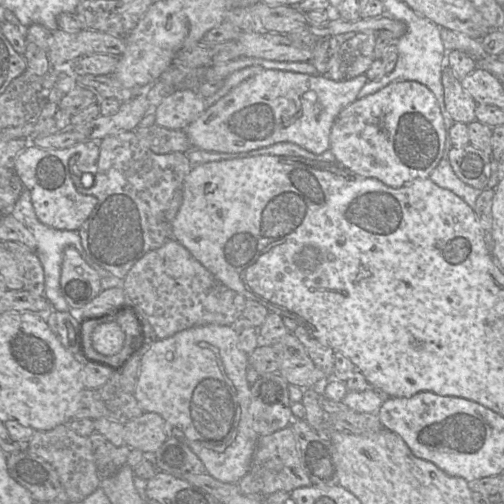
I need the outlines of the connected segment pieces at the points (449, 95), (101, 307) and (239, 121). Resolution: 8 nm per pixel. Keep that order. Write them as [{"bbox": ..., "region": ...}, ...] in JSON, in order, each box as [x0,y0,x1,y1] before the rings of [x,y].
[{"bbox":[441,67,477,124],"region":[[[449,67],[443,69],[441,82],[444,92],[445,108],[453,120],[465,124],[475,121],[475,108],[477,103],[464,90],[460,80]]]},{"bbox":[69,287,127,322],"region":[[[121,287],[102,290],[92,301],[81,308],[70,309],[69,312],[79,322],[105,315],[117,309],[127,298]]]},{"bbox":[185,69,367,154],"region":[[[265,69],[208,107],[185,132],[192,147],[209,152],[240,153],[290,142],[313,154],[322,154],[329,149],[330,133],[336,118],[344,108],[358,99],[359,91],[367,82],[364,74],[348,80],[332,80],[323,75]]]}]

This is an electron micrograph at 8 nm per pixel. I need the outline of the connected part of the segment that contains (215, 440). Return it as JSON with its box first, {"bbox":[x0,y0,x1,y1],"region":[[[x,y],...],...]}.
{"bbox":[134,326,259,484],"region":[[[197,326],[180,331],[171,337],[158,339],[149,344],[145,344],[136,388],[134,391],[134,397],[144,412],[157,413],[164,419],[165,432],[167,436],[175,438],[187,445],[203,462],[206,467],[206,473],[224,483],[237,484],[237,482],[250,470],[252,456],[259,438],[259,434],[253,428],[253,419],[249,413],[251,393],[249,387],[250,385],[246,376],[248,366],[249,355],[239,348],[237,336],[232,326]]]}

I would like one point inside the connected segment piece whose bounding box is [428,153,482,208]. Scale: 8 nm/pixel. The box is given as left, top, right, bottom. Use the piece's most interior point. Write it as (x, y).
(443, 175)

